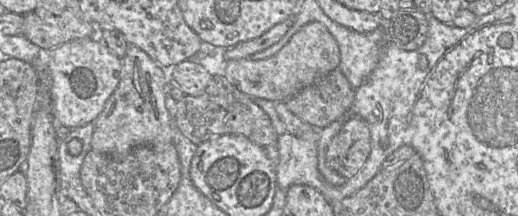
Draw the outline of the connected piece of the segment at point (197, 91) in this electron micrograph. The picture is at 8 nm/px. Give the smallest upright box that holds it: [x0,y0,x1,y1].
[173,59,212,95]

